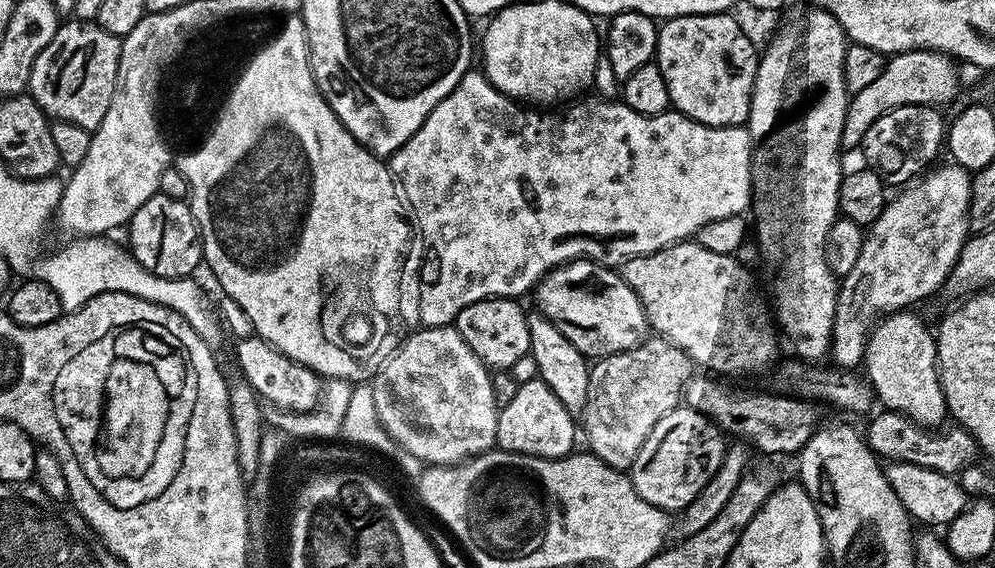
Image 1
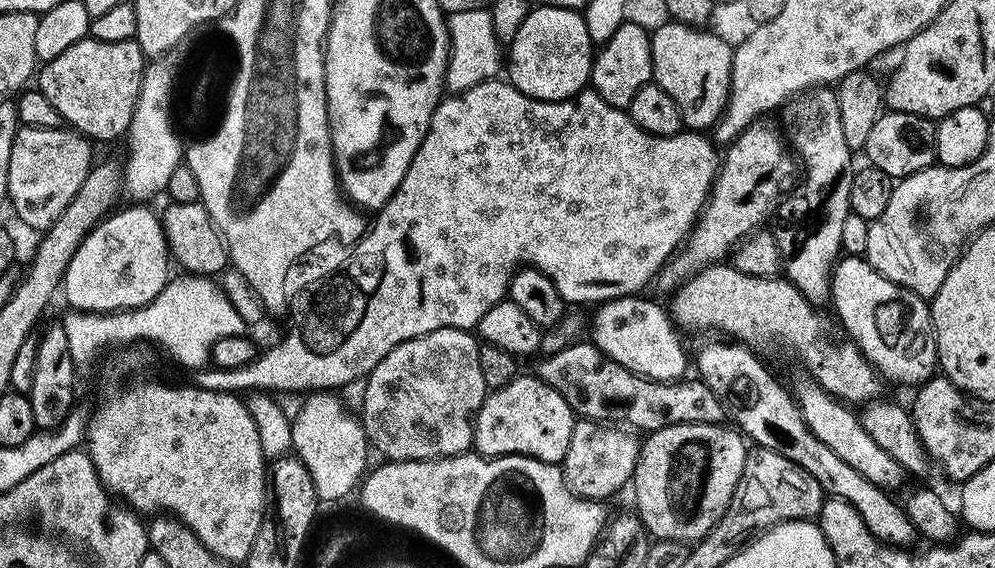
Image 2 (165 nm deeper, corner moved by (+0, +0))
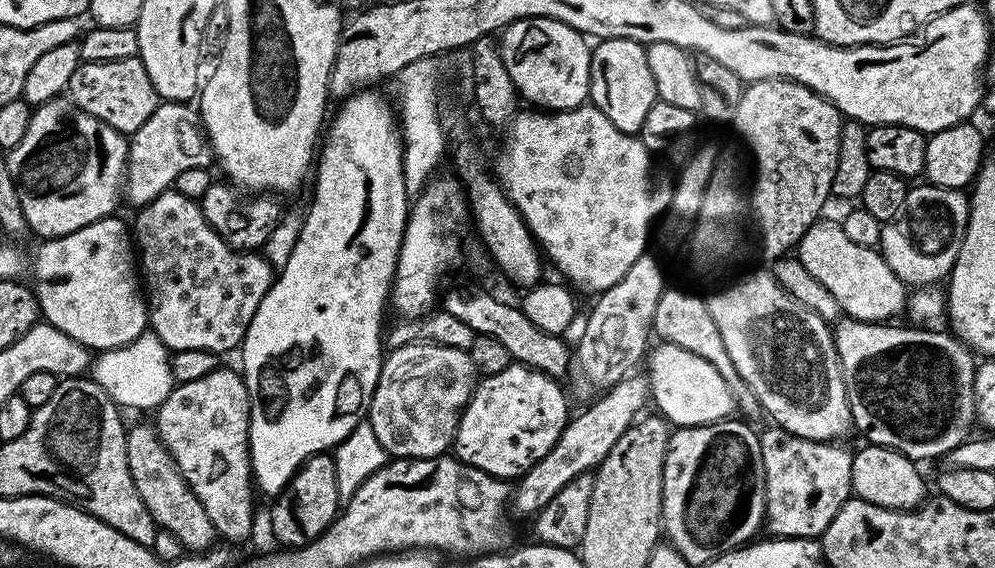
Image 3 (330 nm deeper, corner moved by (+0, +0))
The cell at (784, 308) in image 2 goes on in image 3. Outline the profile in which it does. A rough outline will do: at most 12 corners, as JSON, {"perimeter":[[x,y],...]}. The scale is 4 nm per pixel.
{"perimeter":[[928,326],[832,328],[855,431],[911,460],[969,439],[977,361]]}

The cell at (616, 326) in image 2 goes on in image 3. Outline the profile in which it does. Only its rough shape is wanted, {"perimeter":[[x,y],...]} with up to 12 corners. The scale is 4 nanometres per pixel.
{"perimeter":[[667,342],[646,356],[650,400],[676,428],[729,419],[722,374]]}

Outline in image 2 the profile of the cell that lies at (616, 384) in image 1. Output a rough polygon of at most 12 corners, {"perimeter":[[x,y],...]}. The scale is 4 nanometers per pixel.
{"perimeter":[[577,419],[562,461],[578,496],[629,487],[641,437]]}

